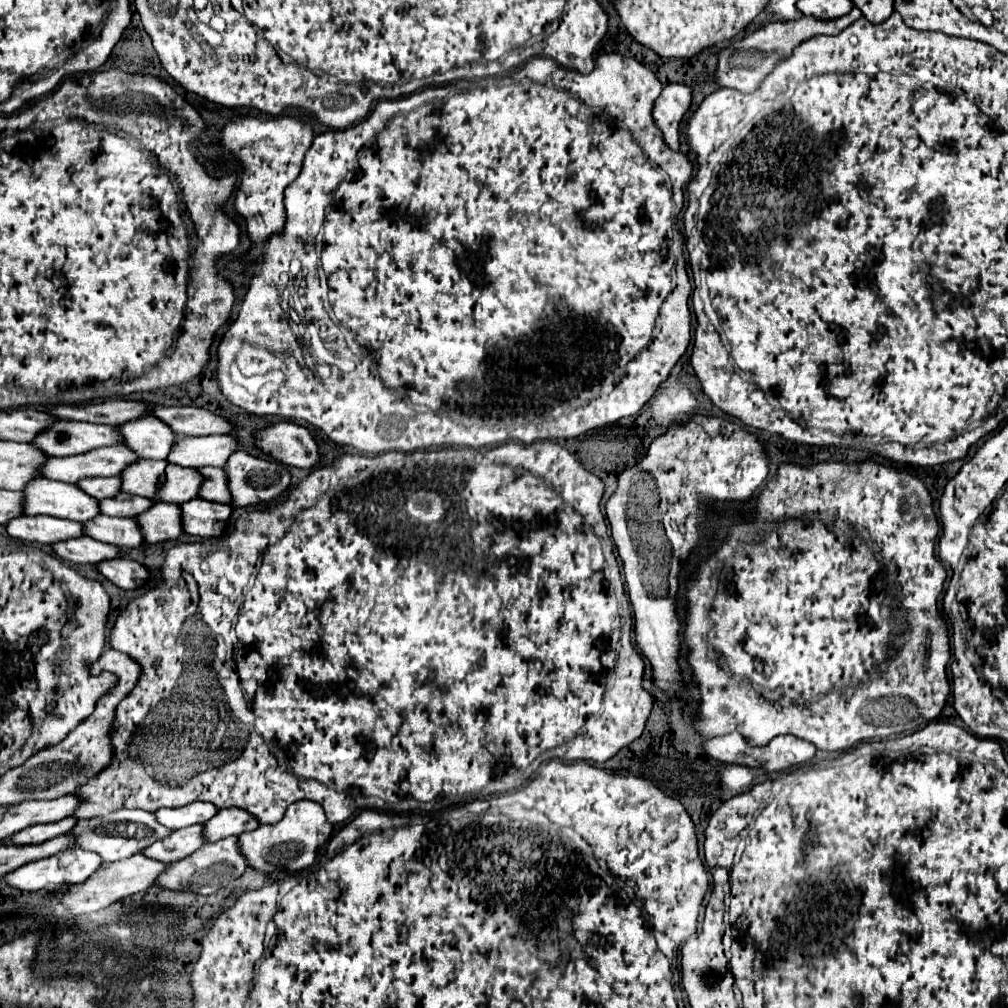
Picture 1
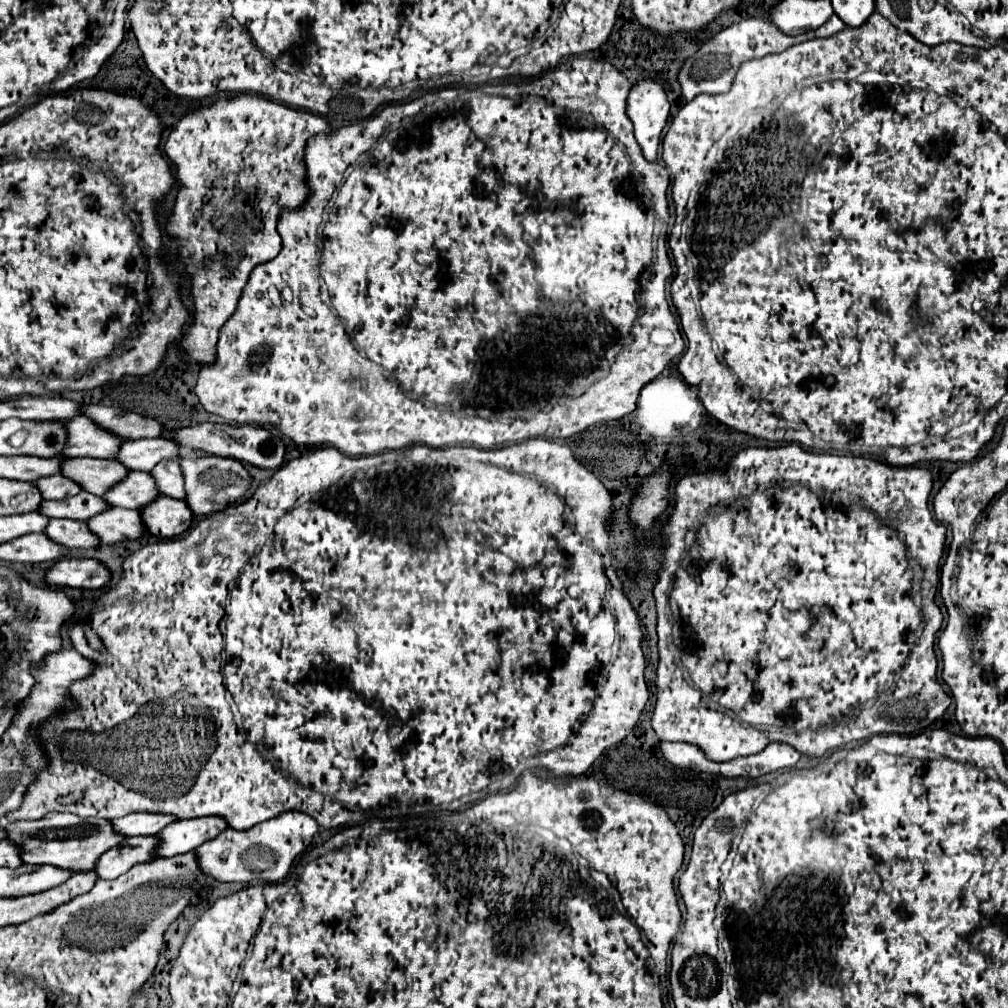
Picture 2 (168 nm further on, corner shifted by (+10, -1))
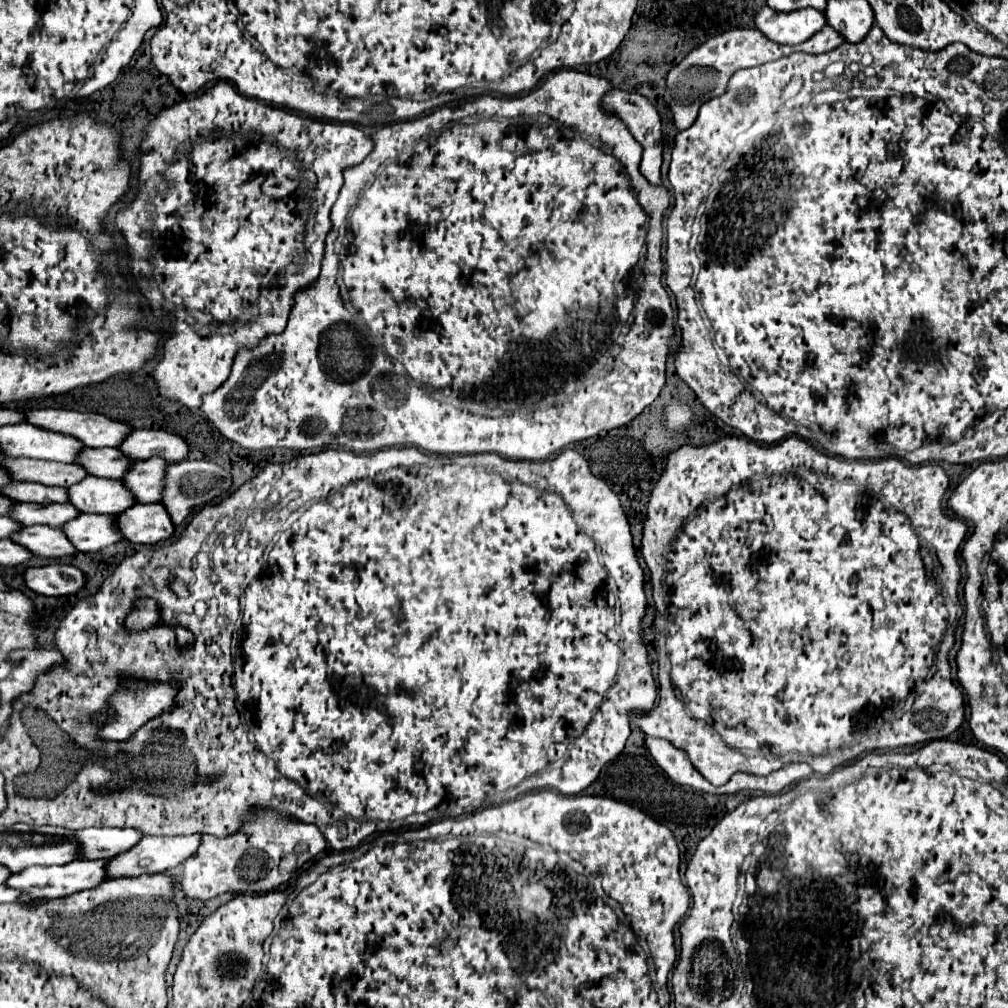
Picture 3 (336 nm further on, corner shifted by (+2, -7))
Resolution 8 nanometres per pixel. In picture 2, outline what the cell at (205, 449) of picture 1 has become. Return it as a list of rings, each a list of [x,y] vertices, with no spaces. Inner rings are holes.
[[[172,437],[124,441],[116,459],[132,471],[152,471],[164,459],[180,459],[180,445]]]

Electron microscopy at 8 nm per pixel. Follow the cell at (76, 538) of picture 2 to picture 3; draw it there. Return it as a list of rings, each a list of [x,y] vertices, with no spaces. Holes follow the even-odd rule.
[[[30,525],[16,531],[10,541],[28,549],[34,557],[66,557],[72,555],[76,549],[64,537],[62,529],[44,527],[44,525]]]

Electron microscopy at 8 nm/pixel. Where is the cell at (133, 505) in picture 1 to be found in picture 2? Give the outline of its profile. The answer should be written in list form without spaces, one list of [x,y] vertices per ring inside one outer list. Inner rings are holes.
[[[78,493],[68,499],[60,501],[44,501],[40,513],[48,517],[68,517],[68,519],[78,519],[78,521],[88,521],[88,517],[94,517],[96,513],[104,513],[104,509],[110,509],[102,497],[92,495],[92,493]]]

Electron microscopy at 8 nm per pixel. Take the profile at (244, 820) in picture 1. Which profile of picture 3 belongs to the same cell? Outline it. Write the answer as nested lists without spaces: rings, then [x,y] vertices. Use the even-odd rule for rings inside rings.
[[[198,833],[180,837],[144,837],[136,847],[114,855],[108,861],[108,879],[164,873],[188,859],[198,845]]]

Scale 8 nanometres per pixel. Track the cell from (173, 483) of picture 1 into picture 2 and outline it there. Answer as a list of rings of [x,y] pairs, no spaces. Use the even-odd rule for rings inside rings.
[[[132,471],[124,481],[114,485],[106,495],[102,495],[114,507],[128,507],[128,509],[144,509],[160,497],[156,483],[152,481],[150,473]]]

